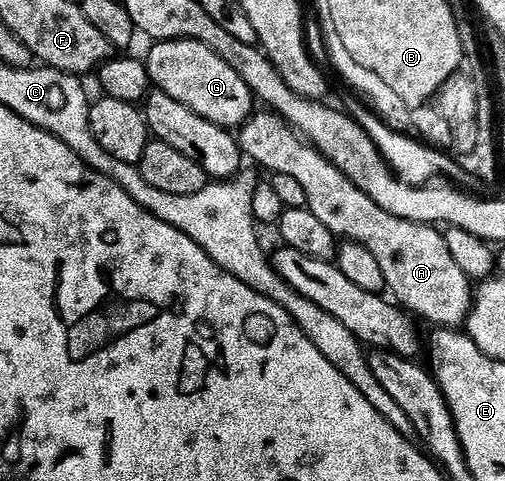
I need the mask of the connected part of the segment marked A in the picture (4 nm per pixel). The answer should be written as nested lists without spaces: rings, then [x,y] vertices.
[[[269,109],[255,110],[242,124],[236,138],[247,160],[255,159],[260,166],[267,167],[267,172],[296,177],[304,188],[305,207],[322,224],[328,225],[335,237],[356,241],[372,252],[384,273],[386,291],[411,316],[427,319],[434,327],[458,329],[465,324],[471,309],[472,280],[456,265],[452,253],[448,253],[446,236],[437,226],[404,221],[404,217],[384,213],[368,193],[356,189],[332,161],[325,159],[285,119]]]

